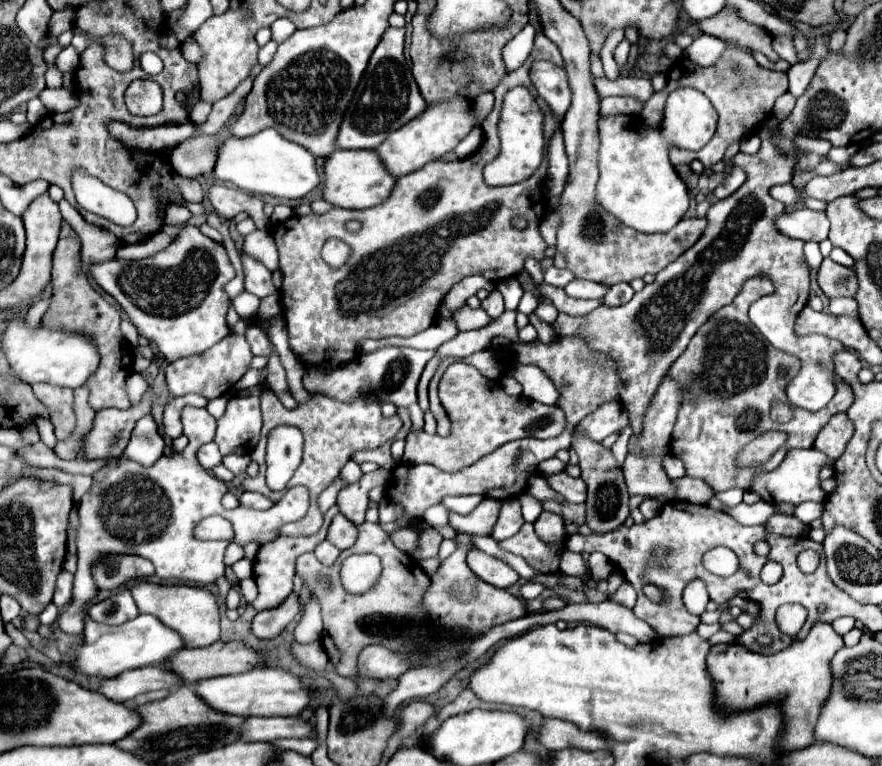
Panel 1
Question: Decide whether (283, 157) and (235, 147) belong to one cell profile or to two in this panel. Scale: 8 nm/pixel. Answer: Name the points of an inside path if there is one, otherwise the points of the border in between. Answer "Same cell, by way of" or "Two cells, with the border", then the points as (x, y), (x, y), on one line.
Same cell, by way of (259, 152)

